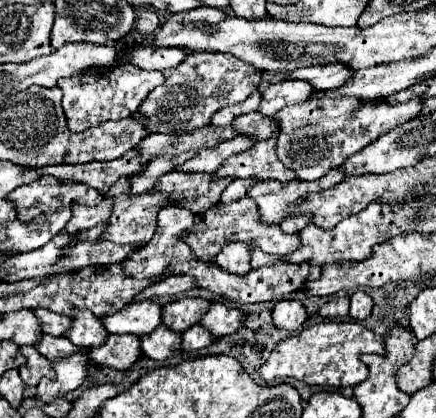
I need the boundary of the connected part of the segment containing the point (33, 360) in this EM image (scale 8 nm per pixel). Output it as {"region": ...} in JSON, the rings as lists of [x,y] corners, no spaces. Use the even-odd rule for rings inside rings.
{"region":[[[22,346],[20,354],[26,358],[26,364],[20,366],[20,376],[22,376],[24,384],[36,386],[42,376],[54,378],[54,372],[50,370],[50,360],[42,358],[42,354],[38,354],[38,350],[34,350],[34,346]]]}

